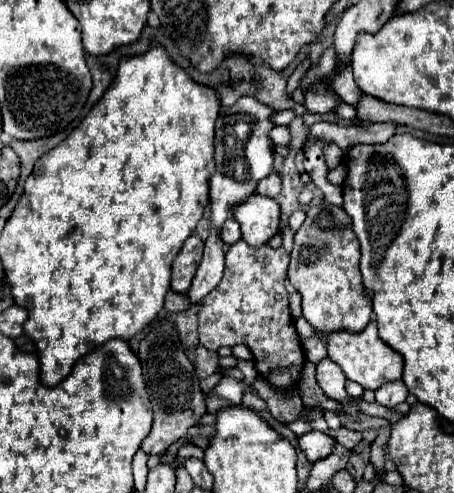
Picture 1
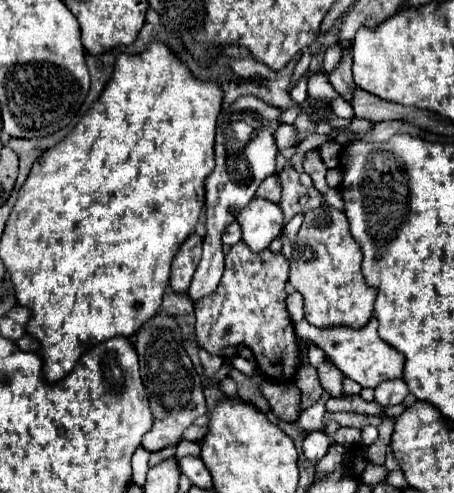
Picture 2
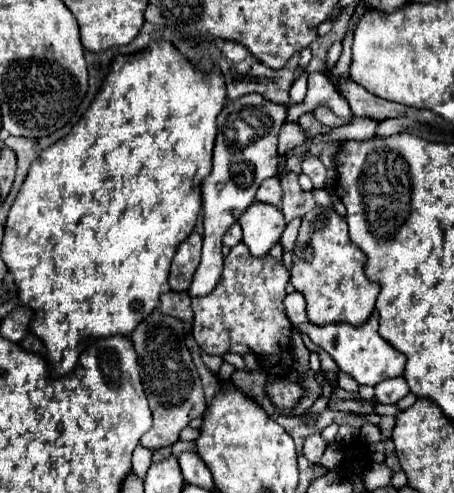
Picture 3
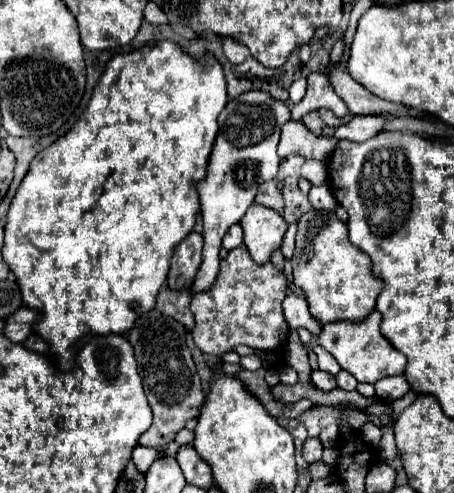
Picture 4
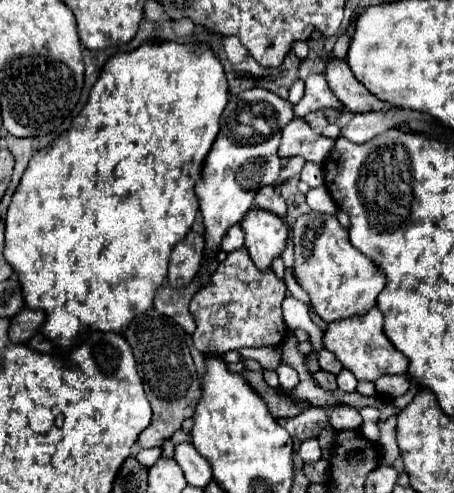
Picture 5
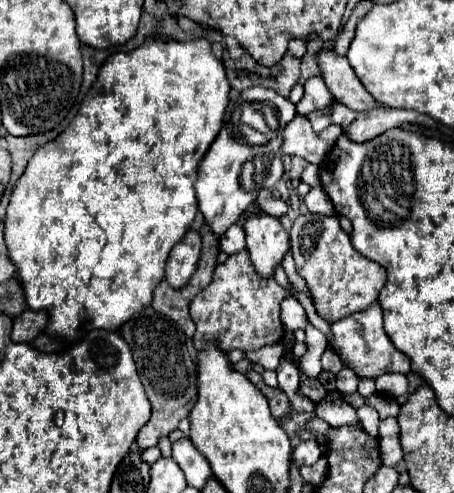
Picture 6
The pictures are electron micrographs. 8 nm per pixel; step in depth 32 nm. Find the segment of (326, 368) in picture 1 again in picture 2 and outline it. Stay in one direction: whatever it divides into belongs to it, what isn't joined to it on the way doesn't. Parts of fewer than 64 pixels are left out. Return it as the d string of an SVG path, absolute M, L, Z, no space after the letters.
M320 364L318 368L318 378L320 378L320 384L324 390L328 390L332 396L340 396L342 394L342 372L332 366L332 364Z

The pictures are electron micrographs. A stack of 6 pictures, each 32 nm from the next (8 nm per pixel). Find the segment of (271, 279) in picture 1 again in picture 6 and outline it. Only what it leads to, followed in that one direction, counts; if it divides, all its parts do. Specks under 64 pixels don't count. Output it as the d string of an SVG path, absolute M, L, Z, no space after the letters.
M248 252L232 254L224 264L218 264L212 284L204 288L190 304L190 316L196 324L194 344L202 346L206 340L218 340L220 348L230 350L260 350L266 344L280 342L284 328L280 322L280 302L286 298L286 290L276 284L274 278L262 278L256 274Z

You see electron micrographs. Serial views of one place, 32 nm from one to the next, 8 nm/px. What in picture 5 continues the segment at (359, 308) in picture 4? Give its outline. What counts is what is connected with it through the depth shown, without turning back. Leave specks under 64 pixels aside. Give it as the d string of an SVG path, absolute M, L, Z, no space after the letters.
M308 212L302 214L294 226L294 274L300 286L308 292L314 312L326 320L336 322L340 318L350 318L368 312L376 304L376 296L384 288L386 280L368 256L358 252L350 240L348 232L340 226L336 216Z

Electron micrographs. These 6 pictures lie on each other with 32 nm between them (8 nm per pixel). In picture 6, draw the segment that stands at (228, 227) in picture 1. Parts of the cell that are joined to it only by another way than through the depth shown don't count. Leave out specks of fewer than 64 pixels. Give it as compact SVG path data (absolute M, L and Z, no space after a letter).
M232 224L220 238L220 248L222 252L226 252L228 256L230 254L236 254L236 252L242 252L246 248L246 238L244 238L244 230L240 224Z

